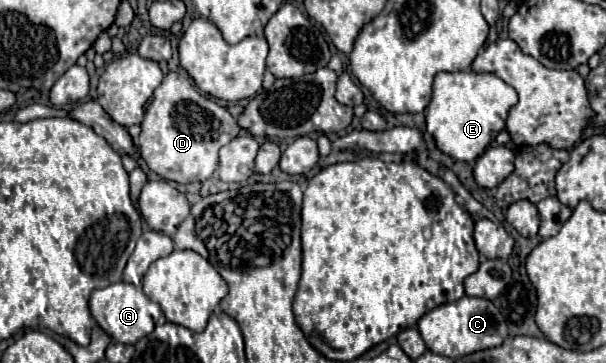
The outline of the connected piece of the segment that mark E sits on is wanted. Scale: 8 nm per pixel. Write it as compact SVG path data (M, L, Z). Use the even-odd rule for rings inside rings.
M438 72L434 78L434 94L428 104L426 128L434 136L436 146L454 160L472 162L484 154L490 142L506 128L510 108L518 102L516 90L488 72Z

